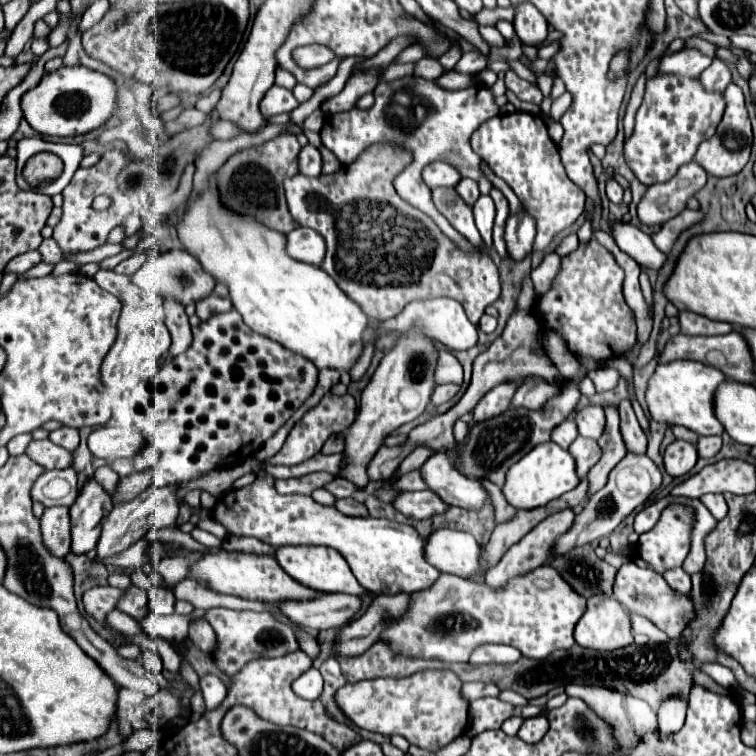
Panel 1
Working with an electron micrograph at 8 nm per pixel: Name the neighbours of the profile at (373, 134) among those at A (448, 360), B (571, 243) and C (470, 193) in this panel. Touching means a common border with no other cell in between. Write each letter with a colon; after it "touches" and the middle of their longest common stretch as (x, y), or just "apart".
A: apart
B: apart
C: touches (476, 181)

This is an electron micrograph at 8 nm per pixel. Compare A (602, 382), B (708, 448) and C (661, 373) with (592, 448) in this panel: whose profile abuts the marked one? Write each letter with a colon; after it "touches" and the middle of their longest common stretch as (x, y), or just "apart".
A: apart
B: apart
C: apart

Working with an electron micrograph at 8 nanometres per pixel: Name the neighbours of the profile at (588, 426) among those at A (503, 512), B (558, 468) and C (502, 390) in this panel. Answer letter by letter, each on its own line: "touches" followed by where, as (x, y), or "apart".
A: apart
B: apart
C: apart

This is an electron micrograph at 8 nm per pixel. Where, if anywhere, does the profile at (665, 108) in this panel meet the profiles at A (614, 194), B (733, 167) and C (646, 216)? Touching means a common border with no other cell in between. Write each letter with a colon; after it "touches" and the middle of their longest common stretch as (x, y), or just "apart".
A: apart
B: touches (715, 129)
C: touches (672, 176)

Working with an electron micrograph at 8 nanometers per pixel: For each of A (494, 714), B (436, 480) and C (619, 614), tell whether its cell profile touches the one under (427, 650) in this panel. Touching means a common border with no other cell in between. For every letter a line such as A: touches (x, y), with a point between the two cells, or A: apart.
A: apart
B: apart
C: touches (577, 622)

